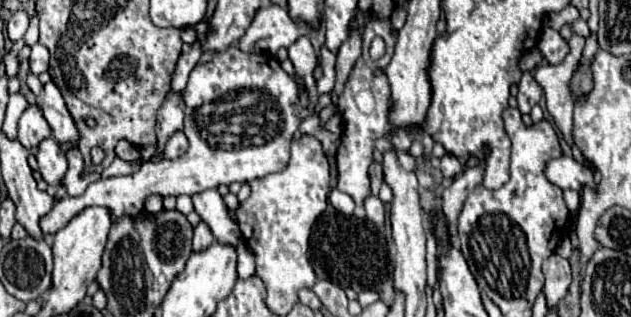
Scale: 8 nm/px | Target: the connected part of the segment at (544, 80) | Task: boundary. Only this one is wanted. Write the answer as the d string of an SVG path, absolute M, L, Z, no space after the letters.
M572 34L572 38L568 40L570 52L568 52L566 60L558 66L542 64L534 74L536 82L542 86L544 96L546 96L546 110L554 118L554 122L556 122L558 130L562 132L568 146L574 146L574 142L572 142L574 102L570 96L570 80L572 80L572 72L580 60L580 56L582 56L584 42L586 42L586 38Z

